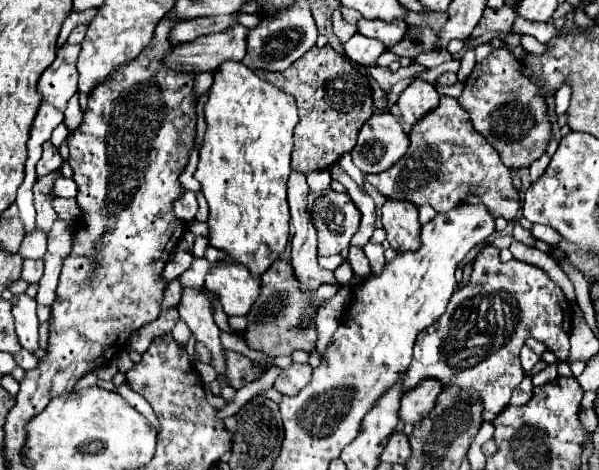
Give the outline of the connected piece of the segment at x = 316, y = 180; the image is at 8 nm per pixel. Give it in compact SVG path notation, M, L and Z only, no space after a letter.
M324 169L324 171L312 171L306 177L308 177L310 191L326 191L328 185L330 185L330 181L332 181L328 169Z

